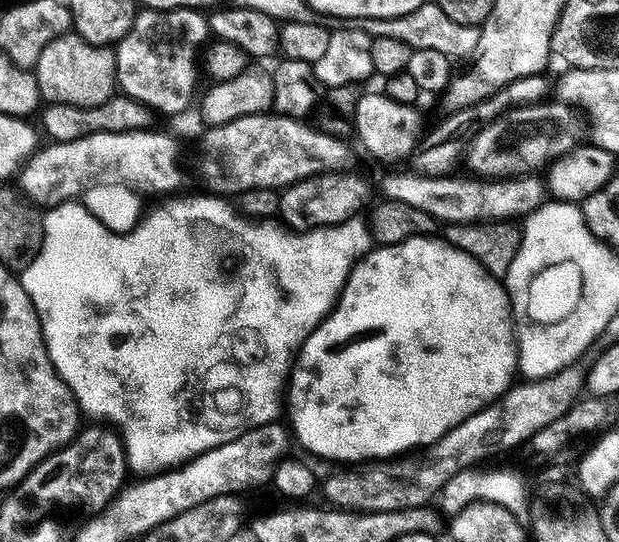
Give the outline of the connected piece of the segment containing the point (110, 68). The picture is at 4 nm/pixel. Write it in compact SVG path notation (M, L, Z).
M75 33L60 35L38 57L34 68L41 100L75 107L98 107L117 90L116 53L111 46L99 47Z

